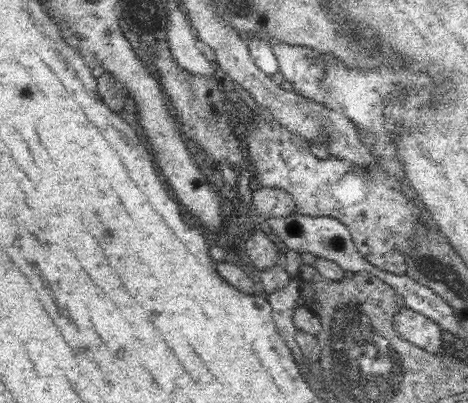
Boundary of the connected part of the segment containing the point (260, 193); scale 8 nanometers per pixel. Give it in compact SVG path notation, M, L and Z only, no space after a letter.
M258 188L252 191L251 205L264 218L284 217L295 212L292 195L280 188Z

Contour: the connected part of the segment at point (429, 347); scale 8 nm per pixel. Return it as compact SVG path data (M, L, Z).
M404 306L394 315L393 327L402 338L430 353L442 351L441 327L422 313Z

